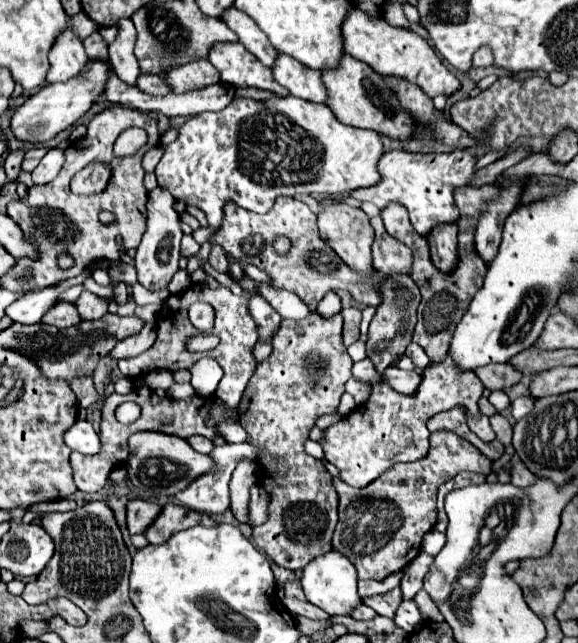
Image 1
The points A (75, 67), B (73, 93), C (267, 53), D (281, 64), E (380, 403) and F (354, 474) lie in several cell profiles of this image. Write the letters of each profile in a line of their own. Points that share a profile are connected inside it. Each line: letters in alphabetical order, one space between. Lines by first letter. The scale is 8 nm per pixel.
A
B
C
D
E F

